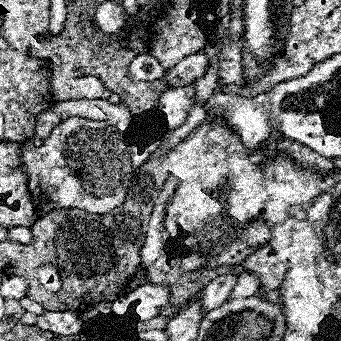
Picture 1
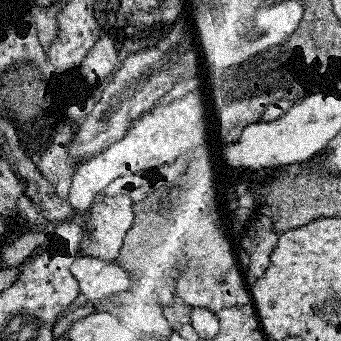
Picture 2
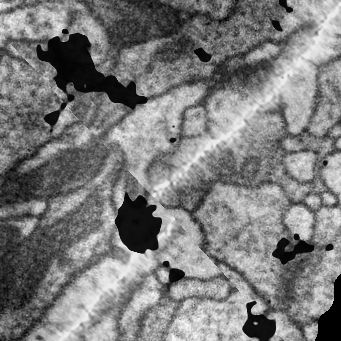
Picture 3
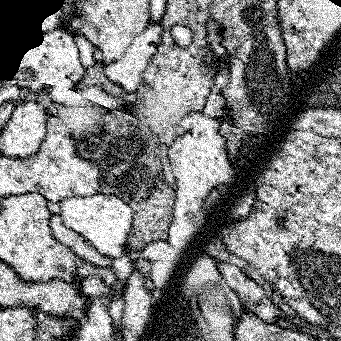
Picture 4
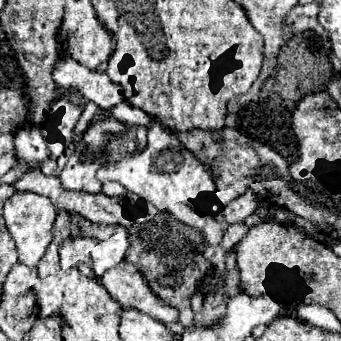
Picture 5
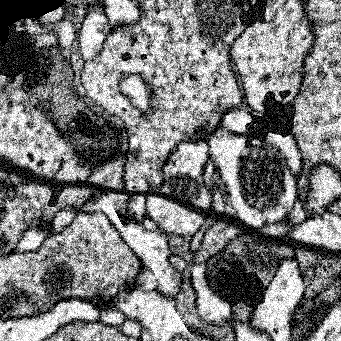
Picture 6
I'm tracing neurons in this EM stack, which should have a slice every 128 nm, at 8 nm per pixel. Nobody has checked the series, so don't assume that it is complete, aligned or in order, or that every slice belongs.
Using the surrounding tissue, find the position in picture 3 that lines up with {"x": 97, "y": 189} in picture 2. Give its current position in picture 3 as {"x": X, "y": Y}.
{"x": 205, "y": 88}

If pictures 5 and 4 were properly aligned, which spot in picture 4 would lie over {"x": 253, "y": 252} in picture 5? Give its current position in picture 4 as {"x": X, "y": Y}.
{"x": 176, "y": 97}

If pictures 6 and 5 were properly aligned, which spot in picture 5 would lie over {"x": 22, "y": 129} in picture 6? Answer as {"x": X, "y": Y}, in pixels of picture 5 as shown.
{"x": 311, "y": 120}

